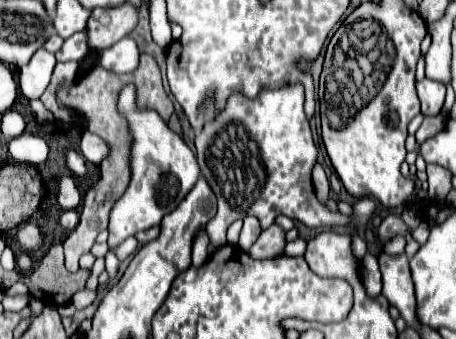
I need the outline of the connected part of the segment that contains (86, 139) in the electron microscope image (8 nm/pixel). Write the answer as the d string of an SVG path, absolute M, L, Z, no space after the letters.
M84 131L82 141L80 141L80 153L86 157L86 161L98 165L106 157L108 145L98 135L94 135L90 131Z

